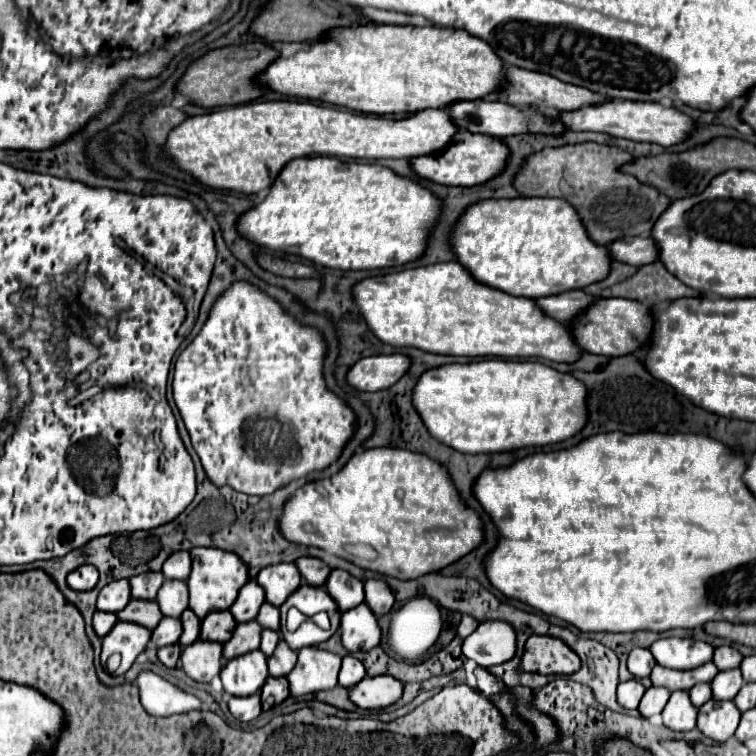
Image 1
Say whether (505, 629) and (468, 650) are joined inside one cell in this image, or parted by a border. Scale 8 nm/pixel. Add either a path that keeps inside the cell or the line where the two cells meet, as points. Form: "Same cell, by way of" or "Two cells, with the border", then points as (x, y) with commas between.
Same cell, by way of (485, 638)

